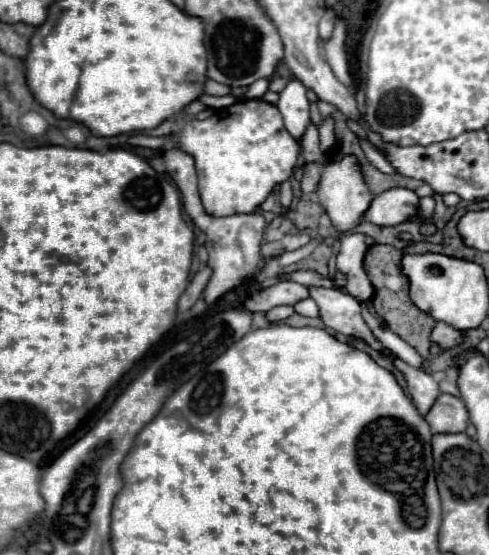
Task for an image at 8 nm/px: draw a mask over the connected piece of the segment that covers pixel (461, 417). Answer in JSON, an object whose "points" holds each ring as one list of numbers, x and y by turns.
{"points":[[440,394,434,402,434,408,426,414,426,422,430,424,432,432,464,432,468,426,468,412,466,406,458,396]]}

